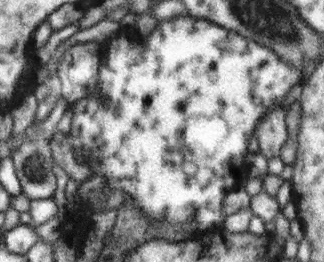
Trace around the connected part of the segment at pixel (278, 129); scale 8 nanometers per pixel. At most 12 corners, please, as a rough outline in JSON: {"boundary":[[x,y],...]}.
{"boundary":[[282,103],[260,118],[256,128],[259,154],[279,157],[286,139]]}

